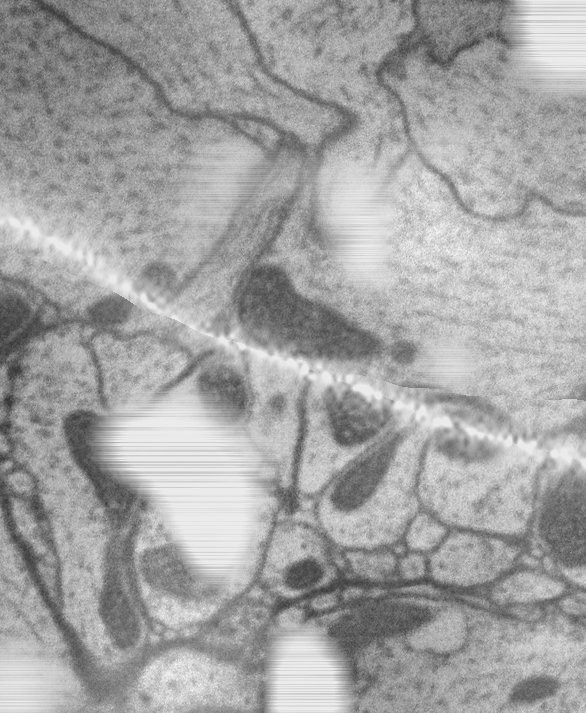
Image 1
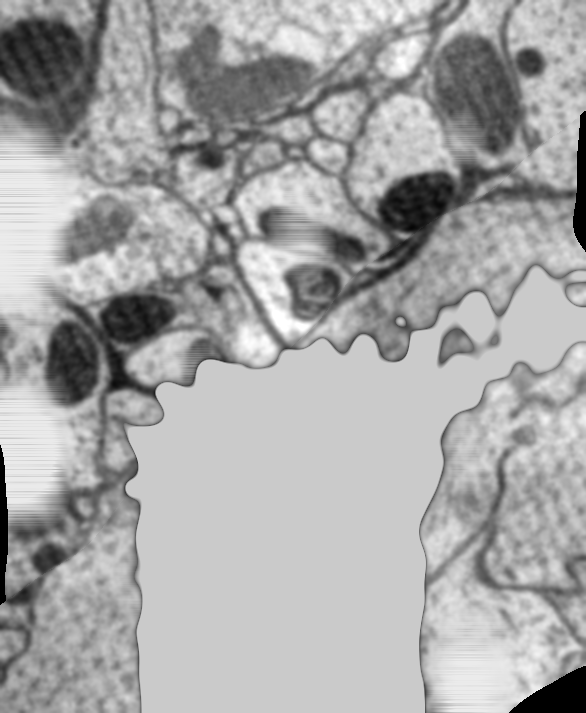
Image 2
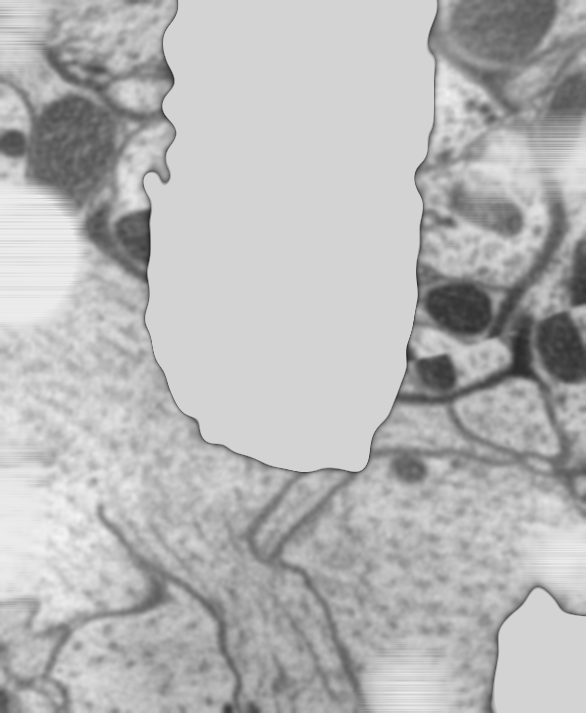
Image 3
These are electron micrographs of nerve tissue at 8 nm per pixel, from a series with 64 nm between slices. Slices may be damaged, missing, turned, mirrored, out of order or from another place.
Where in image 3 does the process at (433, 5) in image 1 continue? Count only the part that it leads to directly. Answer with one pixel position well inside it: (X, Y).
(7, 623)

